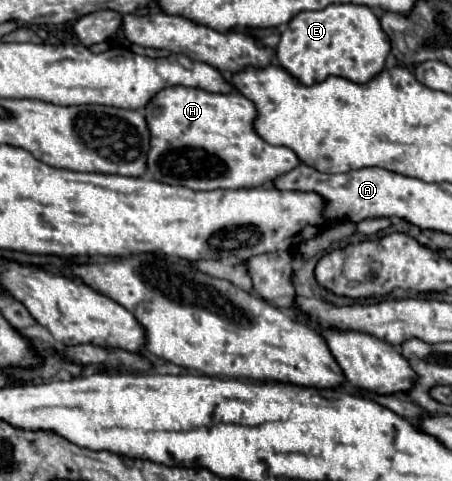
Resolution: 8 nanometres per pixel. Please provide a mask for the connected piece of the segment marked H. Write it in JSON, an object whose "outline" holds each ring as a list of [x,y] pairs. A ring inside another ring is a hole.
{"outline":[[[165,87],[143,109],[151,141],[147,153],[147,173],[167,185],[183,185],[195,191],[209,189],[243,189],[271,183],[277,175],[299,165],[297,155],[289,147],[275,147],[265,143],[253,131],[255,105],[241,93],[209,93],[197,87]]]}

